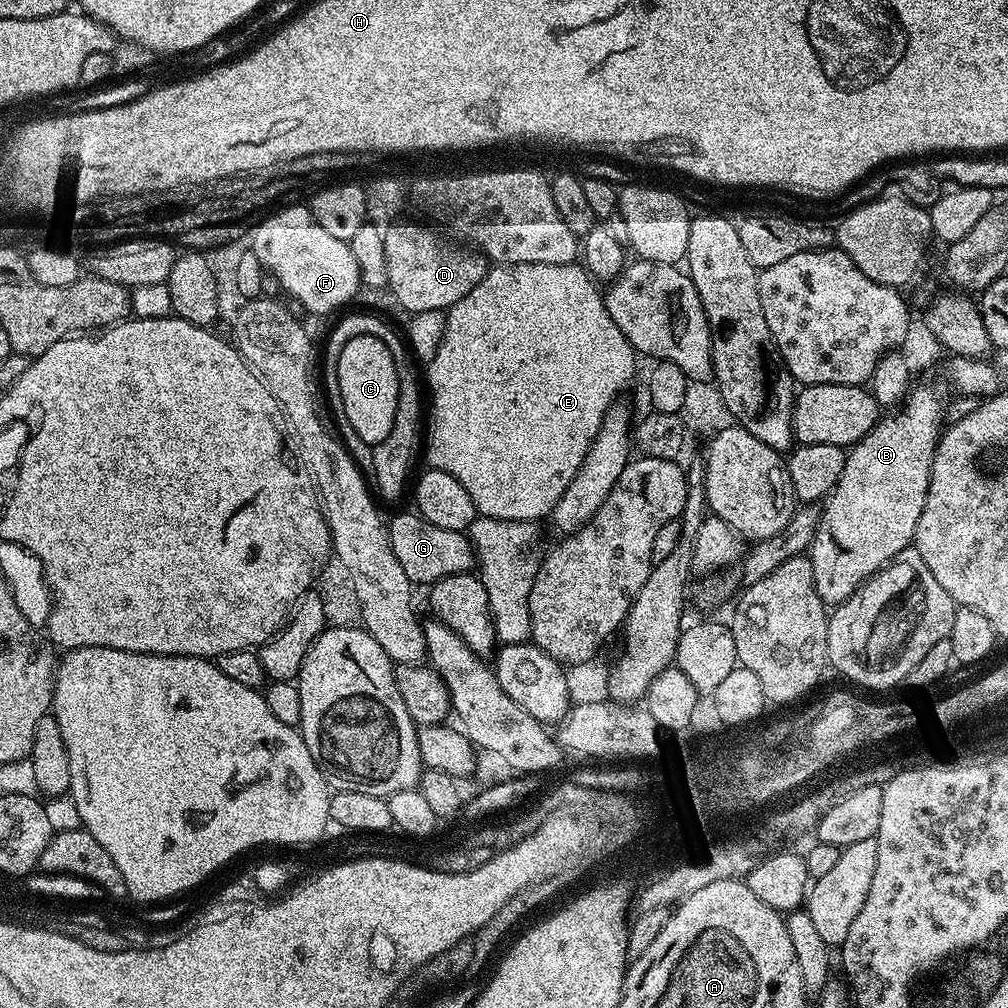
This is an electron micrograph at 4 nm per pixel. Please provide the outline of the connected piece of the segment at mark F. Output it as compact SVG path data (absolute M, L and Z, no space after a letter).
M304 206L304 208L284 208L281 212L276 212L273 216L268 216L256 228L256 233L253 234L252 240L250 239L250 247L254 250L254 254L258 254L260 259L260 266L264 269L265 273L270 274L305 308L308 312L332 312L335 308L340 308L343 304L348 304L356 296L356 291L361 291L362 285L360 282L360 271L358 270L358 262L354 262L354 254L350 250L347 240L339 240L333 238L327 230L322 230L322 226L318 226L318 222L312 216L311 207Z

